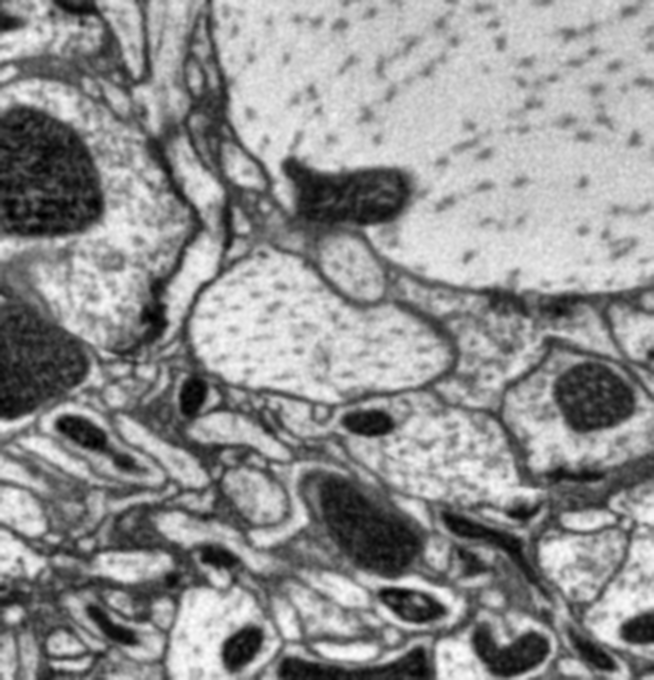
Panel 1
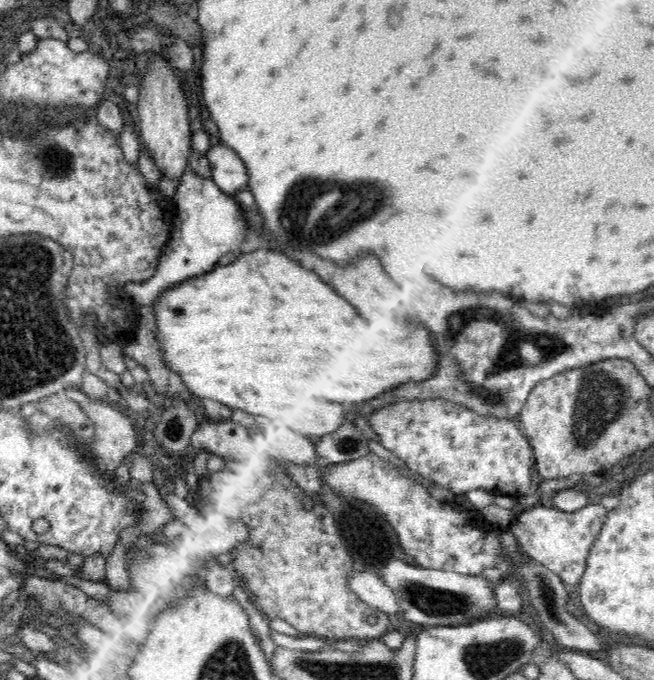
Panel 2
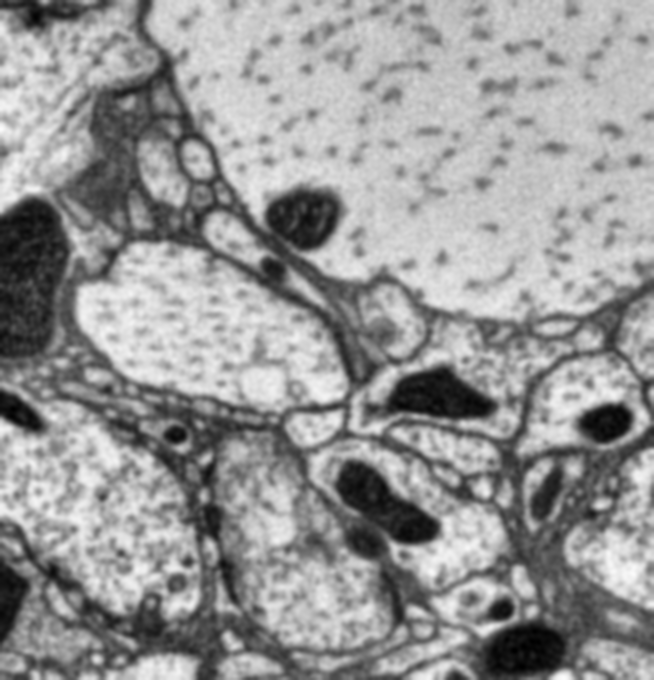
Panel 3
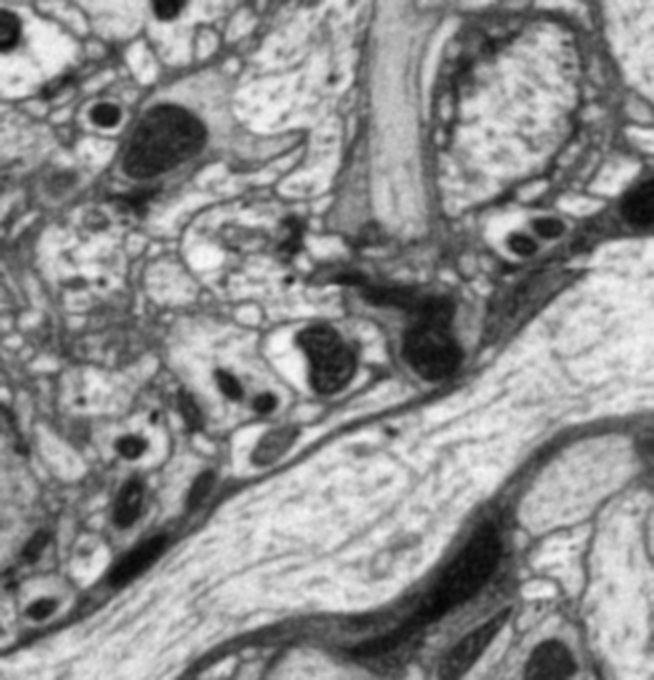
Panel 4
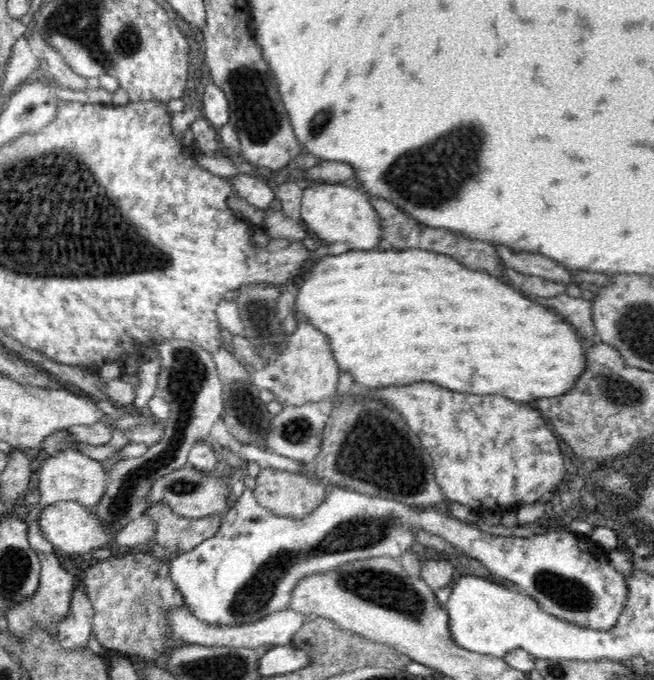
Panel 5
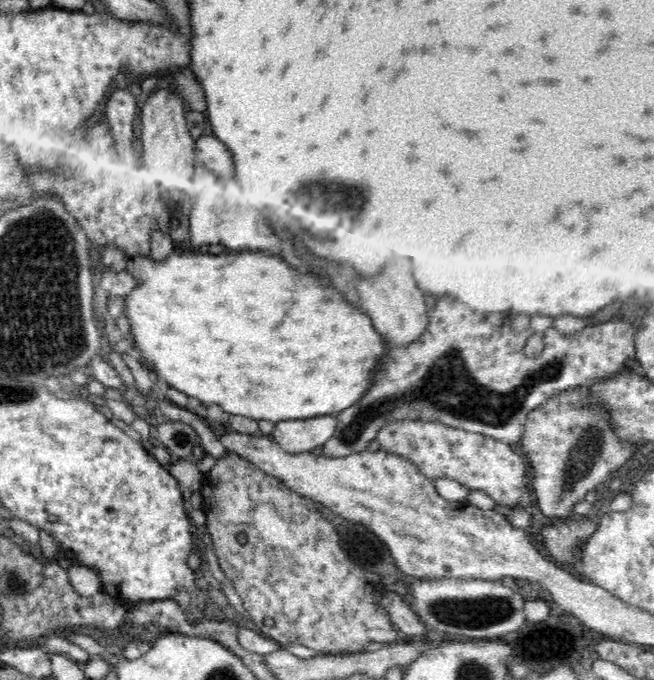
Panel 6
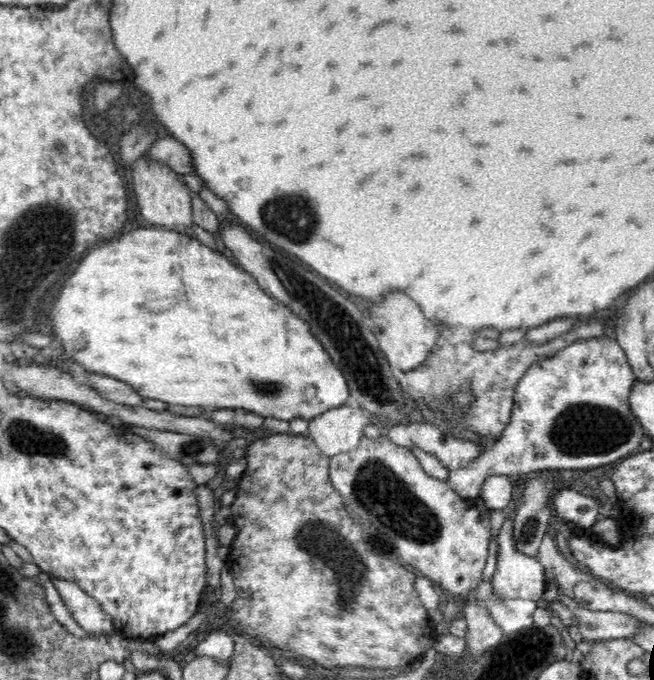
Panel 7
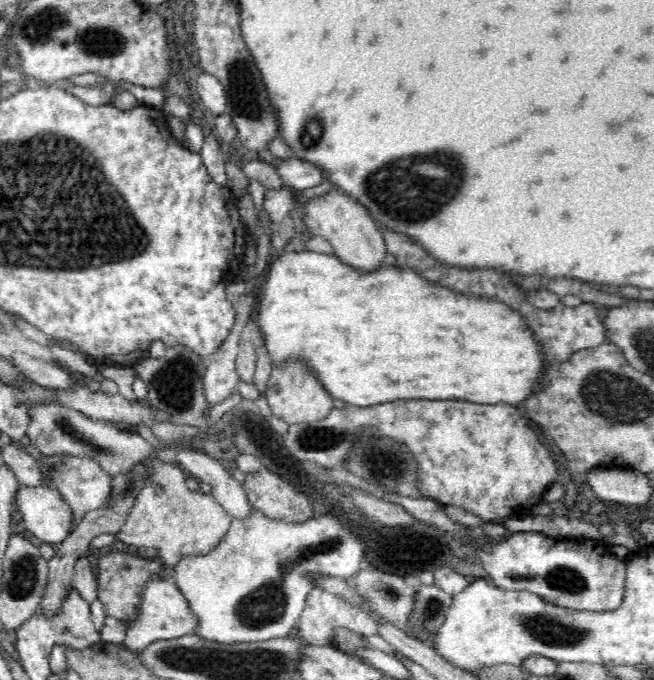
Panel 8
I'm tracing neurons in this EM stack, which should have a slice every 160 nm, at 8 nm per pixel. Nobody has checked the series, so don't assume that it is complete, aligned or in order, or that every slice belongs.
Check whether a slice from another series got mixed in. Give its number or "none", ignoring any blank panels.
4

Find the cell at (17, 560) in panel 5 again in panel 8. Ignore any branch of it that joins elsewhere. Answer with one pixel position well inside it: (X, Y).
(25, 575)

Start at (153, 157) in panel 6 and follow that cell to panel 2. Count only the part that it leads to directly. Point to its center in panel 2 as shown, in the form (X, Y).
(163, 107)

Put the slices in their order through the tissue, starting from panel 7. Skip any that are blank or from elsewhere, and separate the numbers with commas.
7, 3, 6, 2, 1, 8, 5

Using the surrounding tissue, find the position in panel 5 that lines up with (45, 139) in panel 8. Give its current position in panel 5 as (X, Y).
(49, 135)

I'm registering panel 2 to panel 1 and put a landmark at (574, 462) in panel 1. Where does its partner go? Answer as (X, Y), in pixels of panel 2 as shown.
(588, 461)

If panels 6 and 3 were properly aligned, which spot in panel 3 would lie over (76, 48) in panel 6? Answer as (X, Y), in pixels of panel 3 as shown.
(72, 63)

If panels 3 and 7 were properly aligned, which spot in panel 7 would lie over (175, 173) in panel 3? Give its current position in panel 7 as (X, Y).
(174, 170)

